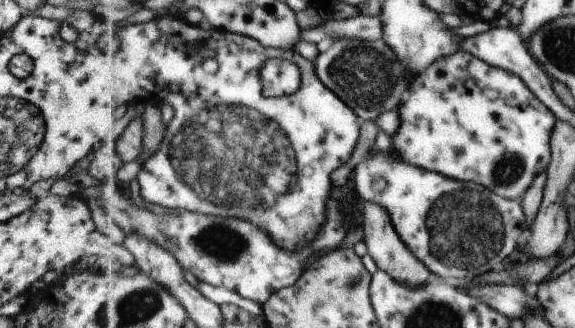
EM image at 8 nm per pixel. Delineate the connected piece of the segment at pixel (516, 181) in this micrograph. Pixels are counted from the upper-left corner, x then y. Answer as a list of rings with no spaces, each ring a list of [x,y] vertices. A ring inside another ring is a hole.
[[[458,50],[446,58],[437,59],[430,66],[430,69],[426,69],[424,73],[418,74],[413,79],[407,98],[401,103],[398,113],[401,115],[401,129],[392,137],[392,149],[397,150],[402,160],[405,160],[409,164],[438,172],[455,180],[482,184],[484,187],[490,188],[493,192],[509,200],[520,201],[524,197],[526,189],[530,189],[532,181],[547,171],[553,158],[552,139],[553,129],[556,127],[558,121],[557,115],[536,97],[536,94],[519,75],[506,71],[501,67],[490,65],[486,61],[482,61],[479,57],[464,50]]]

